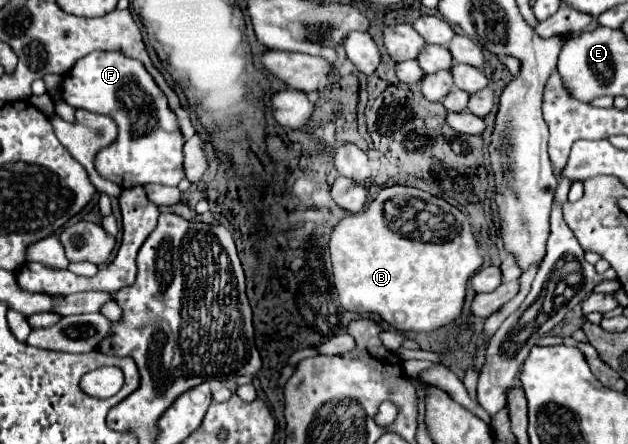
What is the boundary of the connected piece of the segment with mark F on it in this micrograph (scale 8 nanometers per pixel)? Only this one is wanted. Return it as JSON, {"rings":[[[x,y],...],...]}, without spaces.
{"rings":[[[120,50],[90,52],[80,58],[76,66],[62,78],[62,100],[76,110],[110,116],[118,124],[118,138],[96,154],[96,172],[118,184],[120,188],[164,184],[178,186],[186,178],[184,170],[184,136],[176,114],[172,114],[164,92],[156,86],[154,78],[144,70],[140,60],[128,58]]]}

